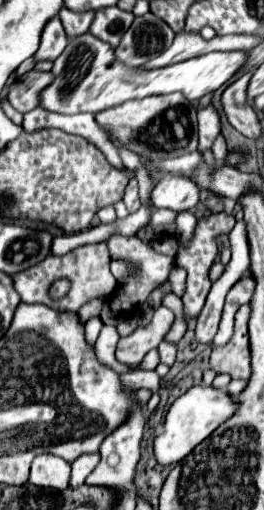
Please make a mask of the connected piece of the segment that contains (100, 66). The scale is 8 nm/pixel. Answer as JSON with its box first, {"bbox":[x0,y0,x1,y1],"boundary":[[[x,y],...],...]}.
{"bbox":[42,32,248,114],"boundary":[[[86,32],[78,38],[70,38],[64,52],[54,60],[54,82],[42,92],[42,108],[58,114],[96,114],[132,98],[170,92],[182,92],[190,102],[200,100],[218,90],[222,84],[226,84],[246,64],[246,56],[248,52],[244,50],[208,52],[204,56],[196,56],[166,68],[138,70],[116,62],[114,48]]]}

